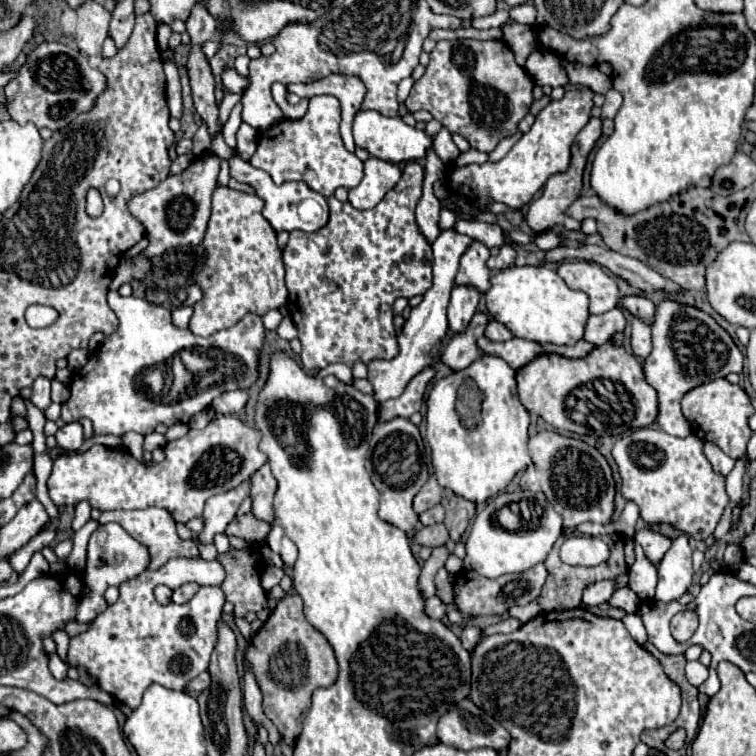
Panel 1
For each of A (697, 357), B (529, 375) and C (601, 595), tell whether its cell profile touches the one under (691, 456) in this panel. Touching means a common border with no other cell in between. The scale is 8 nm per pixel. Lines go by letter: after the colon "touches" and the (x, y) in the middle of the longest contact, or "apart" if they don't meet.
A: touches (671, 434)
B: touches (637, 428)
C: apart

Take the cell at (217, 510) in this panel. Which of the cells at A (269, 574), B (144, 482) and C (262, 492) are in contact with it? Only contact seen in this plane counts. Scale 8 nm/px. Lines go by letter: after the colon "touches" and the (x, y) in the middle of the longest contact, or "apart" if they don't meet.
A: apart
B: touches (220, 493)
C: touches (249, 487)

